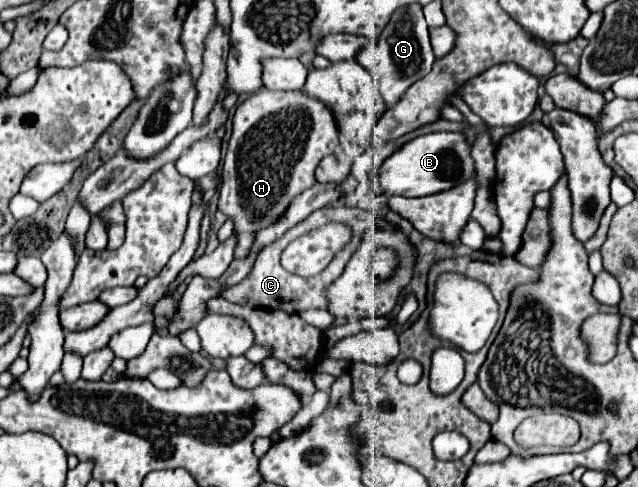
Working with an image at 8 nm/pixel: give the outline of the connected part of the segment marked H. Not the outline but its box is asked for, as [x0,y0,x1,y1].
[218,89,338,259]

